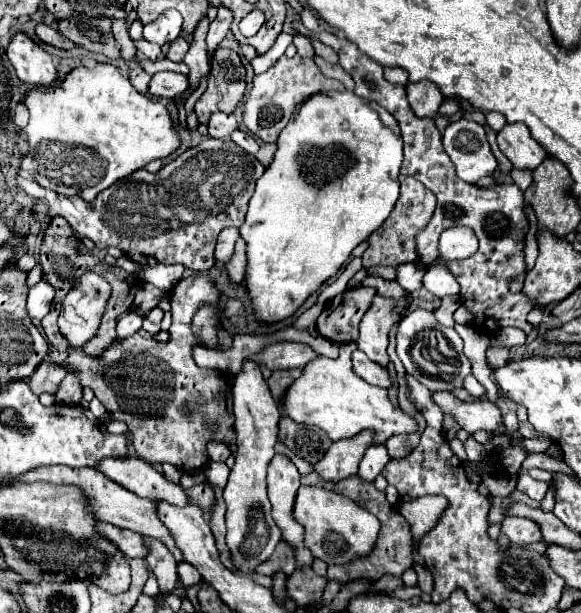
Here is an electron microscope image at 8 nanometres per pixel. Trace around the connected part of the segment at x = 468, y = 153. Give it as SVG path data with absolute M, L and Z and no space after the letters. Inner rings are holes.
M460 119L450 123L444 131L442 143L456 167L456 175L466 183L476 183L478 179L492 175L498 167L484 127L474 121Z

